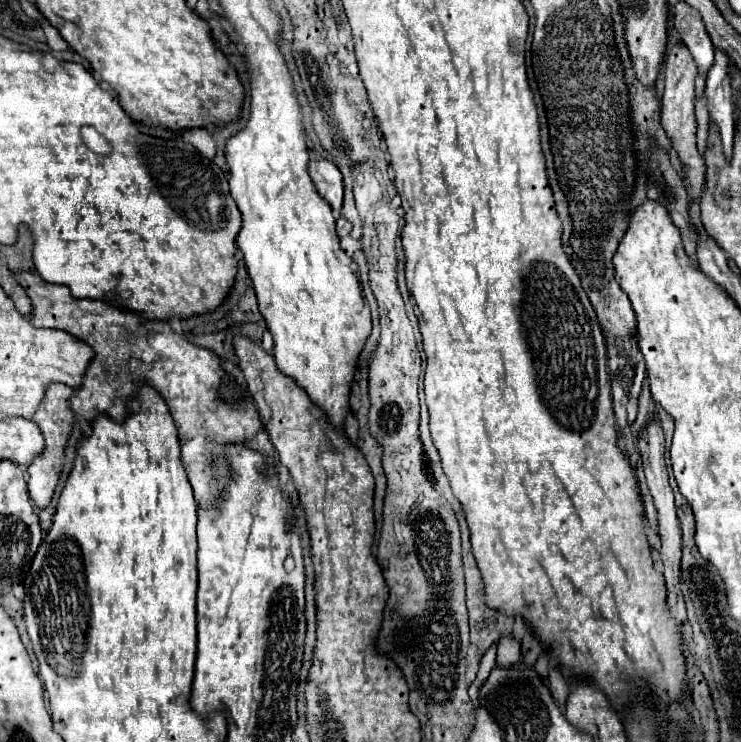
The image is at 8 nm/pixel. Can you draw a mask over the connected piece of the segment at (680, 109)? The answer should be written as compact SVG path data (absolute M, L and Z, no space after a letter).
M677 44L669 48L667 60L665 60L665 68L663 68L663 76L665 76L665 92L663 92L663 100L661 100L661 124L671 140L671 148L673 154L679 158L681 164L685 164L685 180L689 182L689 206L701 198L703 194L703 182L705 182L705 160L699 156L697 150L697 142L695 142L695 134L697 134L697 122L695 122L695 76L697 76L697 66L695 60L691 56L691 52L687 50L685 44Z

